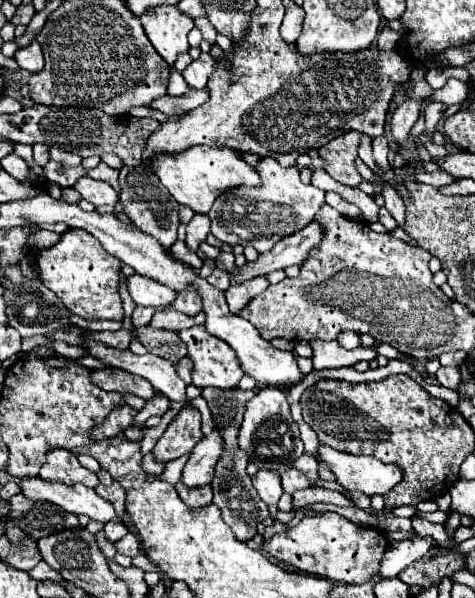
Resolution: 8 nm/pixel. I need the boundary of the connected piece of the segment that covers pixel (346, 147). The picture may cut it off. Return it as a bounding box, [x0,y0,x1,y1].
[319,131,363,187]

